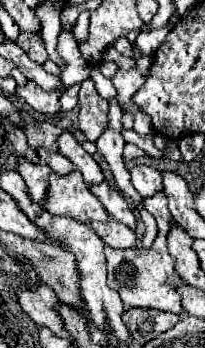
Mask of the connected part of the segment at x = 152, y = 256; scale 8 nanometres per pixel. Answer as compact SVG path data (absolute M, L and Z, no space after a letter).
M154 195L144 201L144 207L156 217L158 235L156 235L150 249L110 249L110 247L104 247L106 265L108 265L108 285L120 293L124 307L146 307L146 309L156 307L156 309L172 311L172 313L180 315L182 305L180 305L180 295L176 289L180 285L184 285L184 281L174 271L172 257L166 249L166 237L168 237L170 223L172 223L172 215L168 211L166 197Z

